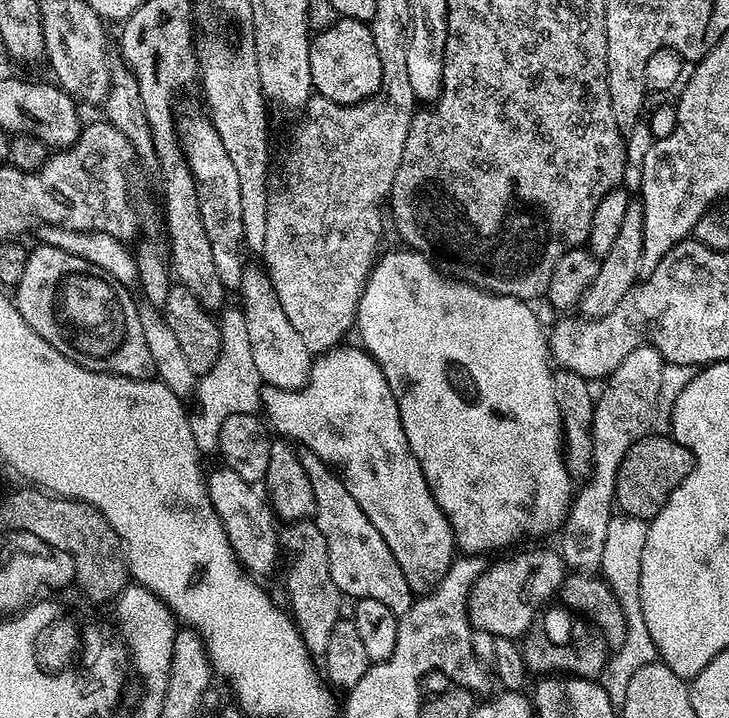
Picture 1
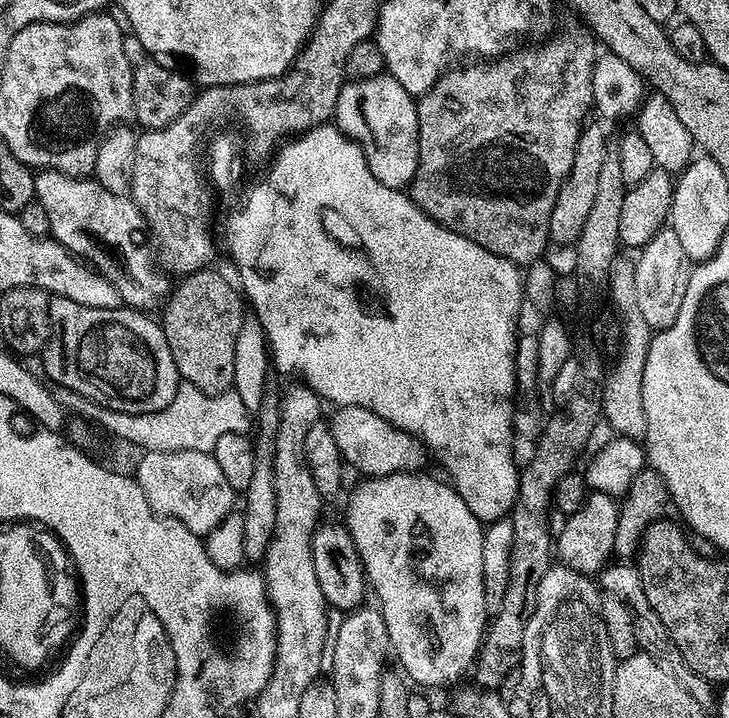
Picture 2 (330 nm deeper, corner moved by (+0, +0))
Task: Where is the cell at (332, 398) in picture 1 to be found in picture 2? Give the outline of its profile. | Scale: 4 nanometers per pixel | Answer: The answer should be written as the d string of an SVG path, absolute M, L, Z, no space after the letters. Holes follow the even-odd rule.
M417 470L361 479L361 484L353 490L352 497L348 500L346 527L354 538L354 546L358 546L358 554L364 563L364 575L367 583L370 585L371 591L373 588L377 598L380 599L378 607L386 622L391 651L394 656L400 659L401 666L399 665L399 667L403 669L407 679L413 685L429 690L428 688L444 688L447 684L462 679L467 672L469 675L470 669L477 663L480 655L480 641L484 638L490 613L484 601L484 587L482 586L482 538L484 537L482 522L473 514L470 506L466 506L466 502L462 502L462 498L456 493L451 483L444 481L443 484L442 481L435 480L432 476L423 476L424 474L423 471Z

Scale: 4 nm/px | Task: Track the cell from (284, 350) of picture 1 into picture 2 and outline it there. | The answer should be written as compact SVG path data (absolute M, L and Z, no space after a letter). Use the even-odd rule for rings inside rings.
M341 404L330 416L334 442L338 442L338 450L344 455L345 465L364 472L365 477L389 476L395 472L415 472L423 469L426 449L416 437L406 430L386 422L386 418L378 418L370 410L353 404Z

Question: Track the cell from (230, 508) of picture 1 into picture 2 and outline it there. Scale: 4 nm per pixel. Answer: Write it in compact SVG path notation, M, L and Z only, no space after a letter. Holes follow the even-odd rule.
M198 450L144 452L141 457L136 464L134 479L142 494L146 494L146 502L150 502L153 510L159 512L161 516L169 516L182 522L182 526L186 526L195 536L204 538L210 530L214 530L214 526L218 526L218 522L222 522L222 518L233 515L235 508L232 507L235 504L237 507L238 504L237 489L232 488L230 482L226 482L226 477L211 452Z

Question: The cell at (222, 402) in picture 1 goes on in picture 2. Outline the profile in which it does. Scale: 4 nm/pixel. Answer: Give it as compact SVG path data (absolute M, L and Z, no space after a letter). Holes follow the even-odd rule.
M180 383L176 388L176 393L174 398L170 398L170 406L166 406L162 410L157 412L151 412L150 414L130 414L129 412L123 412L122 410L110 410L106 406L102 406L98 402L94 402L90 398L86 398L86 394L78 394L74 390L69 388L60 388L58 392L58 399L60 402L60 407L64 409L65 413L72 414L74 412L76 415L81 416L84 420L93 420L94 423L98 424L100 427L105 428L112 436L117 436L120 440L125 440L128 444L137 444L140 450L144 452L173 452L174 450L198 450L199 452L211 452L214 450L214 442L218 442L218 438L222 438L222 434L234 434L235 432L248 432L250 426L248 426L248 420L250 420L250 413L246 410L246 406L242 402L242 398L238 396L235 390L229 390L223 392L222 394L202 394L202 390L198 390L198 386L190 386L186 383Z

